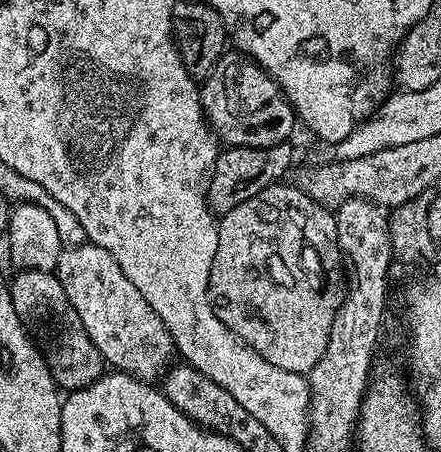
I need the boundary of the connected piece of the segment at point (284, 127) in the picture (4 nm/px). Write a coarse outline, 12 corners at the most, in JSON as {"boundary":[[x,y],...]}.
{"boundary":[[223,53],[201,82],[223,146],[293,138],[294,108],[245,53]]}

